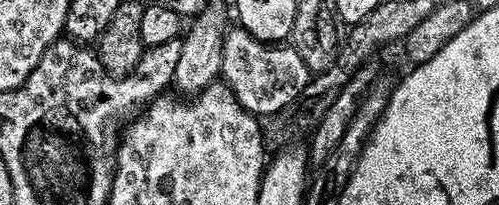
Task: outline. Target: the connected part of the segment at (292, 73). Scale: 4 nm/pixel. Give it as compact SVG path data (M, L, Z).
M234 25L226 30L225 39L221 43L220 78L232 91L237 104L252 115L264 117L264 115L279 114L280 116L293 106L299 93L307 89L311 72L307 69L303 57L299 57L299 53L291 45L286 45L284 42L264 43L244 27Z

